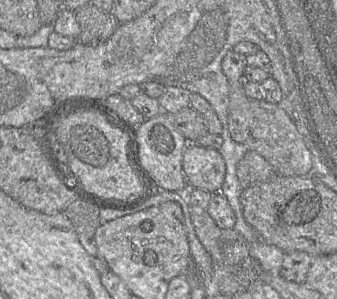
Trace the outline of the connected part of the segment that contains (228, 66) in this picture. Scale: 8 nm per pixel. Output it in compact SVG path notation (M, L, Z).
M230 50L222 60L222 71L229 83L228 129L231 138L261 155L281 176L306 176L312 168L312 157L301 134L286 112L276 103L251 99L243 90L245 55Z

